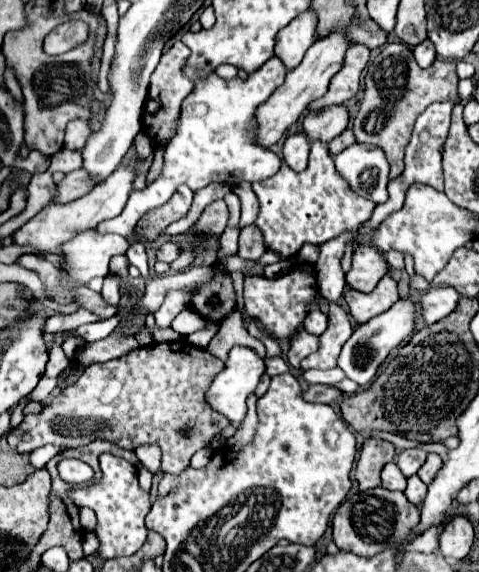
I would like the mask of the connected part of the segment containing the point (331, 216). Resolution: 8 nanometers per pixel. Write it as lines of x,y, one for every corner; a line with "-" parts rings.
313,141
307,169
295,173
287,163
281,163
281,169
273,177
253,185
253,191
261,203
255,225
263,231
267,249
277,251
281,257
295,255
303,243
323,245
343,231
357,229
375,209
373,201
357,195
337,173
333,155
321,141

